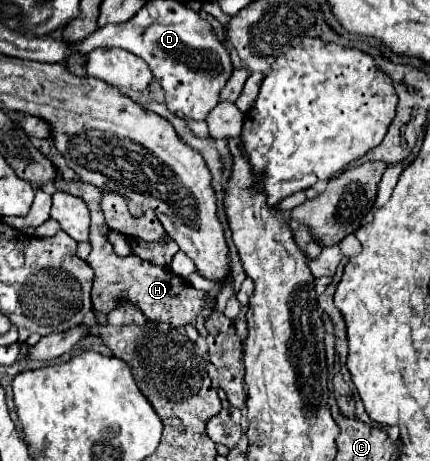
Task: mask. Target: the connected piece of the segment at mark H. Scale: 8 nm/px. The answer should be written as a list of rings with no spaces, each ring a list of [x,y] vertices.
[[[54,180],[54,186],[58,190],[68,192],[68,194],[80,196],[90,208],[90,216],[92,216],[92,226],[90,226],[92,252],[90,252],[86,262],[94,270],[92,304],[94,304],[96,312],[108,314],[116,306],[116,298],[124,296],[120,300],[128,300],[128,302],[136,304],[144,312],[144,316],[148,320],[160,320],[160,322],[166,322],[166,324],[172,324],[172,326],[184,326],[188,322],[194,322],[196,314],[204,306],[212,306],[214,308],[214,298],[208,298],[208,294],[202,292],[202,290],[194,290],[188,282],[184,282],[172,270],[156,268],[154,264],[148,264],[146,260],[140,260],[140,257],[134,254],[126,257],[114,254],[114,250],[112,250],[112,246],[110,246],[108,238],[106,238],[108,226],[104,222],[104,214],[100,212],[100,196],[102,196],[102,192],[96,186],[92,186],[88,182],[64,182],[64,180]]]

